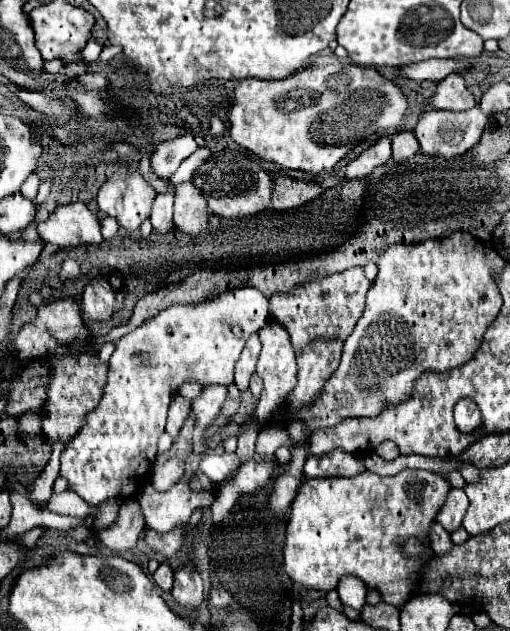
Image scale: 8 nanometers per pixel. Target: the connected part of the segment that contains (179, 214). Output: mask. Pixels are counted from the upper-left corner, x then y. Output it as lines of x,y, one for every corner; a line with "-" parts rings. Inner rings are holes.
182,182
174,186
174,224
188,236
198,236
208,230
212,212
206,206
204,194
194,182

